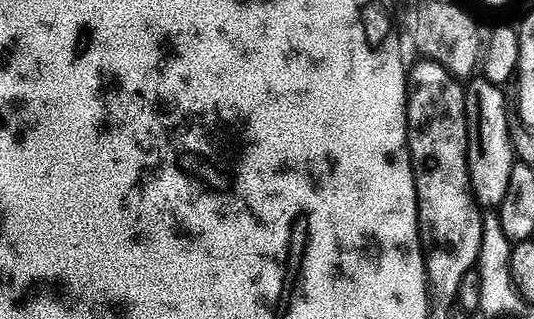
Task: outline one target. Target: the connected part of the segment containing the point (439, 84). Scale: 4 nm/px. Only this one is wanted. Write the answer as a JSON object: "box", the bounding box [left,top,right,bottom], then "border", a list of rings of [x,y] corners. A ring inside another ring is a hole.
{"box":[406,59,484,277],"border":[[[425,59],[419,62],[408,73],[412,92],[406,106],[408,148],[418,188],[418,224],[420,233],[434,233],[434,237],[438,237],[438,245],[442,245],[438,253],[446,257],[446,265],[438,265],[438,269],[442,269],[446,277],[458,277],[458,269],[473,270],[477,266],[484,239],[484,213],[474,198],[474,188],[470,186],[470,124],[466,118],[466,89],[463,82],[453,77],[440,63]]]}

